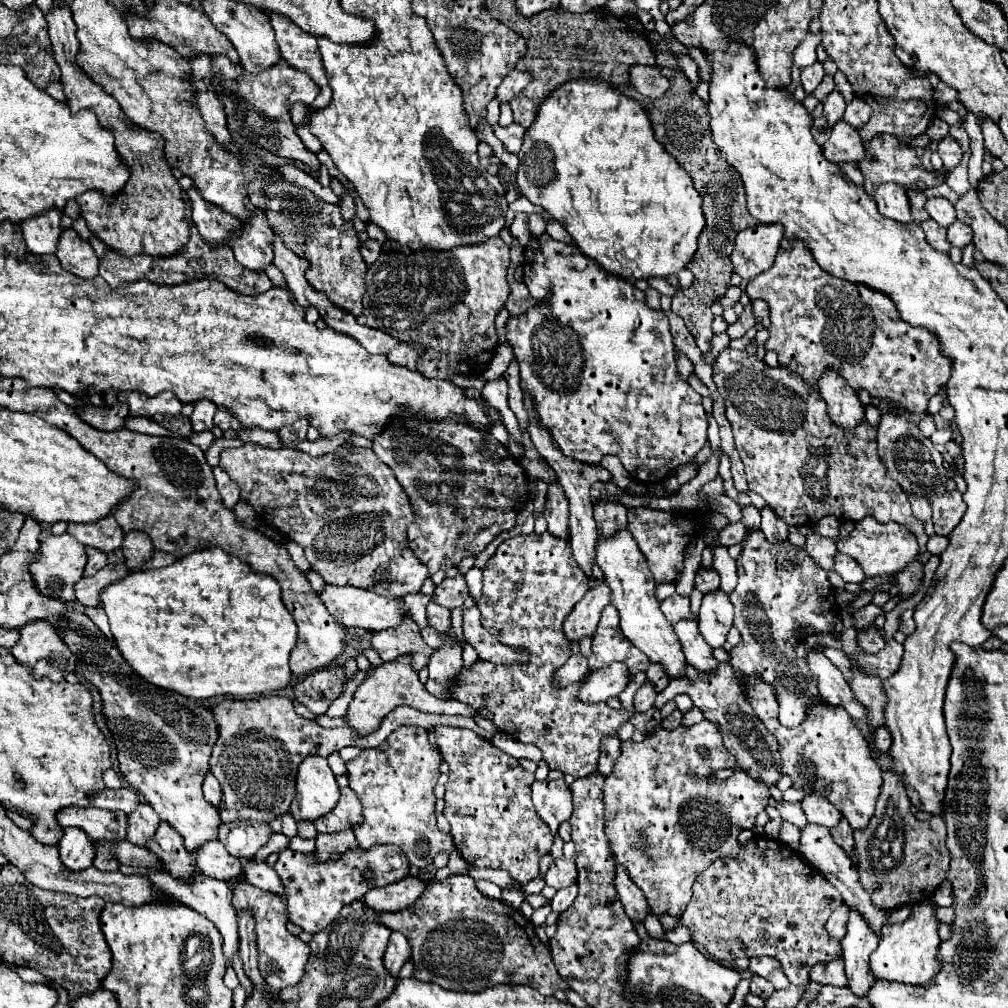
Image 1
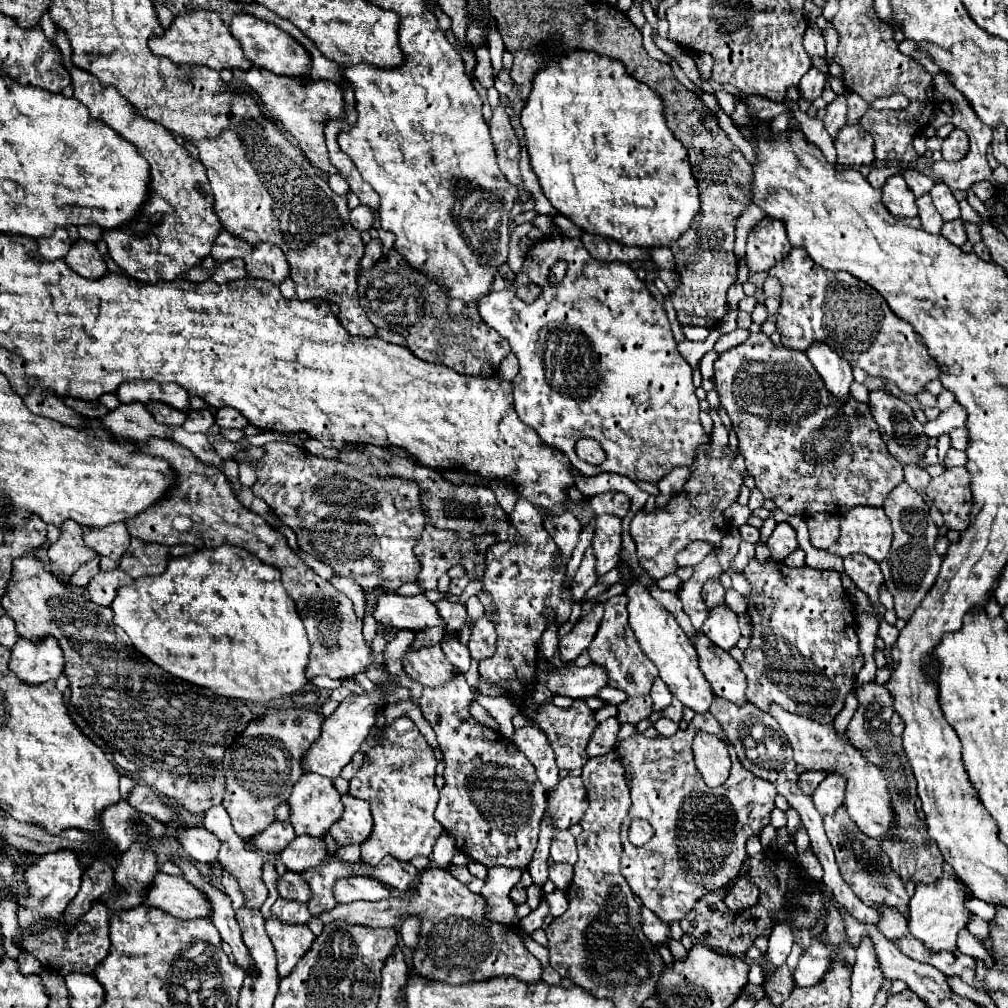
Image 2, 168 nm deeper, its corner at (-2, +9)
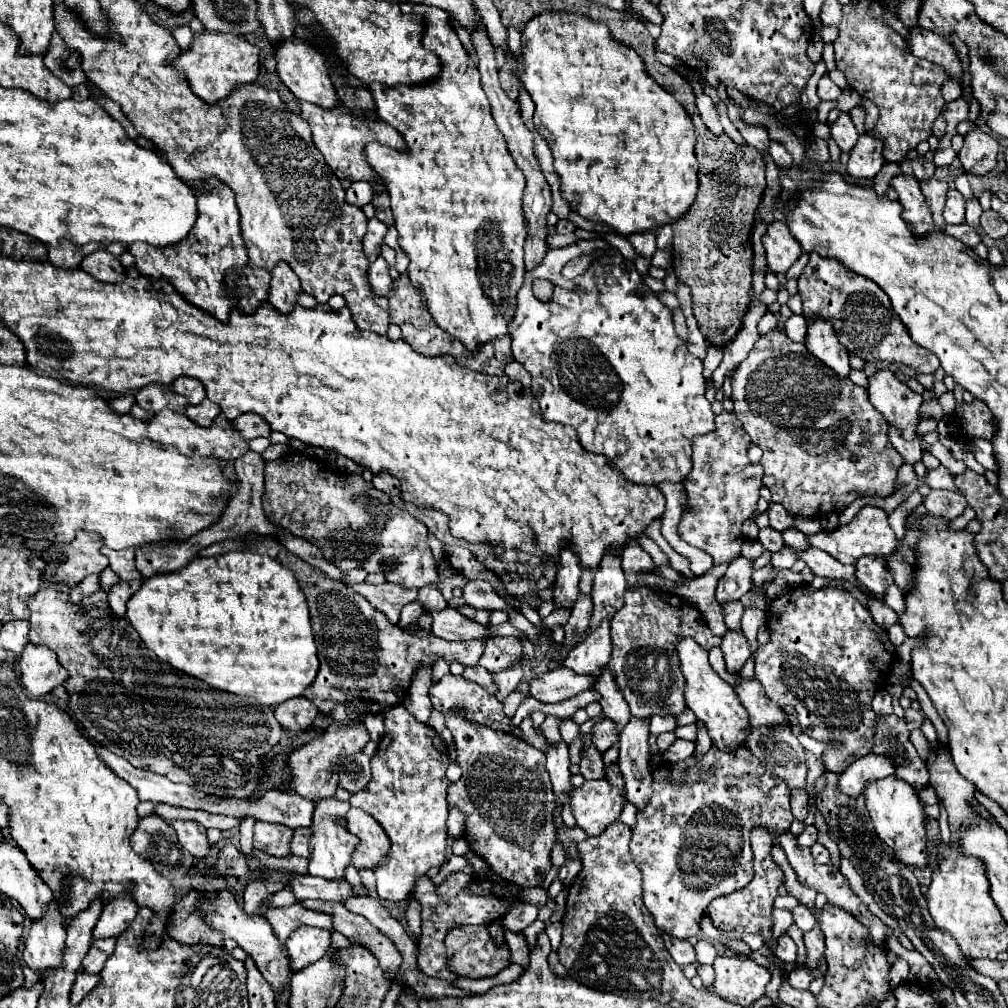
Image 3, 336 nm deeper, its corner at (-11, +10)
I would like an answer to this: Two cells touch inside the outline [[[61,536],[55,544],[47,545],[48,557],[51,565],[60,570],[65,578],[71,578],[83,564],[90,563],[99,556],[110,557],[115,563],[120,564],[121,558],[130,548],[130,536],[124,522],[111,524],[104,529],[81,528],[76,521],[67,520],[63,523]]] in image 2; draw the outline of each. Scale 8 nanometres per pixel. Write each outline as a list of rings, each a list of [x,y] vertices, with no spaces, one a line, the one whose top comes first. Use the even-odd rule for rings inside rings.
[[[76,521],[63,523],[61,536],[55,544],[47,545],[51,565],[60,570],[65,578],[71,578],[83,564],[98,558],[98,553],[89,549],[82,537],[83,528]]]
[[[124,522],[111,524],[99,530],[83,528],[82,537],[87,547],[98,553],[98,556],[110,557],[118,564],[130,548],[130,536]]]

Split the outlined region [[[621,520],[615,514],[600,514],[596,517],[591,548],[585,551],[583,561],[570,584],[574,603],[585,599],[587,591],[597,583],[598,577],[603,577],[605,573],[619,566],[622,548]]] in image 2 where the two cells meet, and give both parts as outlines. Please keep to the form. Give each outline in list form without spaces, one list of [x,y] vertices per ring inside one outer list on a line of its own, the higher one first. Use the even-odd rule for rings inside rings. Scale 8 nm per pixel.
[[[600,514],[595,519],[595,536],[591,541],[591,548],[596,560],[597,577],[603,577],[605,573],[619,566],[622,548],[621,520],[615,514]]]
[[[588,548],[585,551],[582,560],[574,576],[575,578],[572,580],[572,584],[570,584],[571,599],[574,603],[579,603],[579,601],[585,599],[587,591],[597,583],[598,578],[595,571],[596,560],[592,548]]]

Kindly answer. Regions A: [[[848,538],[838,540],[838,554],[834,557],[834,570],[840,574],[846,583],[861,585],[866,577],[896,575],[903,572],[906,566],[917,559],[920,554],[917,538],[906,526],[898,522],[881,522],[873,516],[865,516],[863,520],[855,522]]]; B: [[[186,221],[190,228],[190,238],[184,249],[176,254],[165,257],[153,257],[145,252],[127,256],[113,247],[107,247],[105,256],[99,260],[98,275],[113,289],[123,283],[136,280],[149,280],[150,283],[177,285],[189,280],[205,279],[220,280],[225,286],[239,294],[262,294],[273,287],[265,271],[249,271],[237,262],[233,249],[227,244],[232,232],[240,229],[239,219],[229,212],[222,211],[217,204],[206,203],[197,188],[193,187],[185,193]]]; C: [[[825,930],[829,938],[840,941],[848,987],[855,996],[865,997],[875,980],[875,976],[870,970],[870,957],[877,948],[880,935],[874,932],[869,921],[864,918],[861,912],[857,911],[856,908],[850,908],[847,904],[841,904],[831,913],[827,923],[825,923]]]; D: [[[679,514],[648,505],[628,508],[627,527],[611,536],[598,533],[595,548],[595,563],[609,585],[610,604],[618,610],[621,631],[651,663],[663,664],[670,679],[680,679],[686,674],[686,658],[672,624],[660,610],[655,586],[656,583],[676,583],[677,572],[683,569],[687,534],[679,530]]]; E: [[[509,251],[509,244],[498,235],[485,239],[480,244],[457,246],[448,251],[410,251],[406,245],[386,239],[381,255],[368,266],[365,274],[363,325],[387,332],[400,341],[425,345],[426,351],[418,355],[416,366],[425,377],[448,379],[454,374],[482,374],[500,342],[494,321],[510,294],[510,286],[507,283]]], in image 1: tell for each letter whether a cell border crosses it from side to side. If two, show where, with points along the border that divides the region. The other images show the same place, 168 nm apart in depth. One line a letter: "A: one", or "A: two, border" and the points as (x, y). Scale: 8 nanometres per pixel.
A: two, border (838, 553), (849, 555), (866, 576)
B: two, border (185, 196), (191, 203), (191, 220), (200, 235), (214, 245), (217, 242), (226, 243)
C: two, border (850, 908), (846, 920), (845, 933), (840, 941)
D: two, border (626, 528), (630, 531), (644, 556), (652, 577), (656, 582)
E: one

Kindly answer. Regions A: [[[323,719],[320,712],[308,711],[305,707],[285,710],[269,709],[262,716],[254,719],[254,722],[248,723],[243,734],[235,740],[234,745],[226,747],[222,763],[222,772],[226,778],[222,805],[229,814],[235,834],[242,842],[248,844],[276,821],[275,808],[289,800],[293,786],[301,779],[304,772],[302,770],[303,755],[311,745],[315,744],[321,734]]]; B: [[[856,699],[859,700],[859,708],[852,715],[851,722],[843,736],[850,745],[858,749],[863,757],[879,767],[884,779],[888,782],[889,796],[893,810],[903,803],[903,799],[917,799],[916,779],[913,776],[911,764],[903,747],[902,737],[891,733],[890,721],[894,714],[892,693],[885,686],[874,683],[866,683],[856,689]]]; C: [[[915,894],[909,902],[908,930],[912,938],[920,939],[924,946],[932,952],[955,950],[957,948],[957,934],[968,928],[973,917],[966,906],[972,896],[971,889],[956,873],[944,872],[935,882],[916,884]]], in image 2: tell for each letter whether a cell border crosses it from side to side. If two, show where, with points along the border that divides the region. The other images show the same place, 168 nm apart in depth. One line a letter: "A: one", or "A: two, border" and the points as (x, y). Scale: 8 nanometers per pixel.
A: one
B: one
C: one

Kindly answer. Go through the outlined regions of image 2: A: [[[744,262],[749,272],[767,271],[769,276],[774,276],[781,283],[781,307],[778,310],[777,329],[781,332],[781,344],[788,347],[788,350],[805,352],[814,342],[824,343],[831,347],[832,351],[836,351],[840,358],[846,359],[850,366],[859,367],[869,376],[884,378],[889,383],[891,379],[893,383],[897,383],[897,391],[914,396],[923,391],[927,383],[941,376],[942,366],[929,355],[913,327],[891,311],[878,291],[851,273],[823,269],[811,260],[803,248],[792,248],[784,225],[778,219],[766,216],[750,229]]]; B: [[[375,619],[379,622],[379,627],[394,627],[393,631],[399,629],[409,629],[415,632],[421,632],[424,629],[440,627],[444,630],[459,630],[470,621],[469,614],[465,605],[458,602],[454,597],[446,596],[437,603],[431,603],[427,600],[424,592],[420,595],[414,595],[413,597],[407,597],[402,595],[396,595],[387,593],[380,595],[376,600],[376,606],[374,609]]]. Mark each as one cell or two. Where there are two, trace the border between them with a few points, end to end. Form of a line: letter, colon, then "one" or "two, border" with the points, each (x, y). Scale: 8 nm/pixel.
A: two, border (792, 248), (780, 260), (768, 272)
B: two, border (434, 604), (440, 616), (446, 628)

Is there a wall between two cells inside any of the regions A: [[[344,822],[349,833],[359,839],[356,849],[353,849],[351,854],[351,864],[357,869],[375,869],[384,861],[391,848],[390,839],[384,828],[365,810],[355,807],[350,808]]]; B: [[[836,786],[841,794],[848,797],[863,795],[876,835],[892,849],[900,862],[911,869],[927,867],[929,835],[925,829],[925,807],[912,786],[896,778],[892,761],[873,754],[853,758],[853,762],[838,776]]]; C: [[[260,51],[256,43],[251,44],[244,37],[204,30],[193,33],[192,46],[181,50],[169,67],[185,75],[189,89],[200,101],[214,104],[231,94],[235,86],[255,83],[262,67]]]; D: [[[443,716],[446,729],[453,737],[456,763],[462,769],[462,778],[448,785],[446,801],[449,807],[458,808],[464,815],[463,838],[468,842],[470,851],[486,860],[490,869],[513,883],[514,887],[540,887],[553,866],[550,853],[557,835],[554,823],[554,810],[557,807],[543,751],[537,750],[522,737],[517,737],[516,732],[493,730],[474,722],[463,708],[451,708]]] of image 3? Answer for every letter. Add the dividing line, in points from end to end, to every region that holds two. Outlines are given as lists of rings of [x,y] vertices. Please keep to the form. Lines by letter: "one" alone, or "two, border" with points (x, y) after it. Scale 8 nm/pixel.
A: one
B: two, border (893, 774), (871, 779), (863, 787), (861, 794)
C: one
D: one

